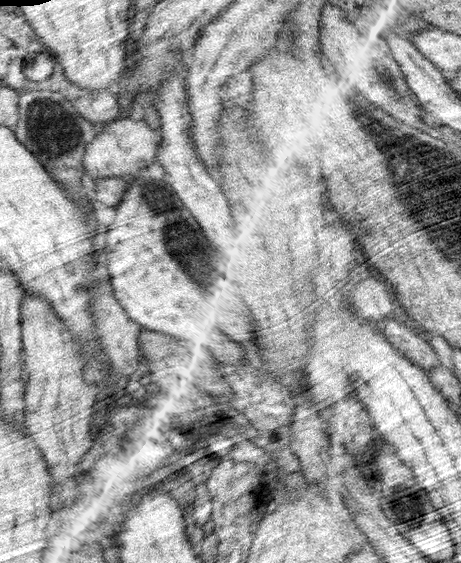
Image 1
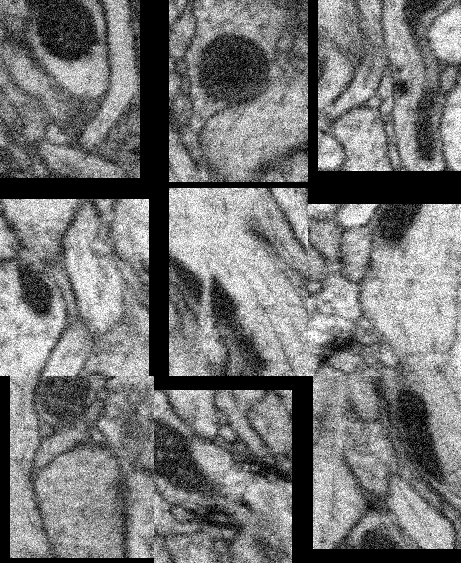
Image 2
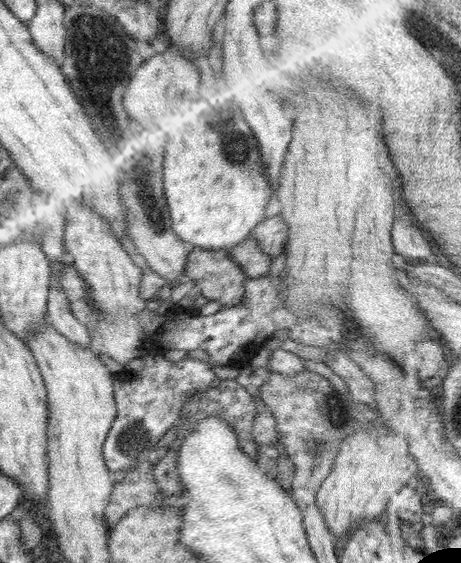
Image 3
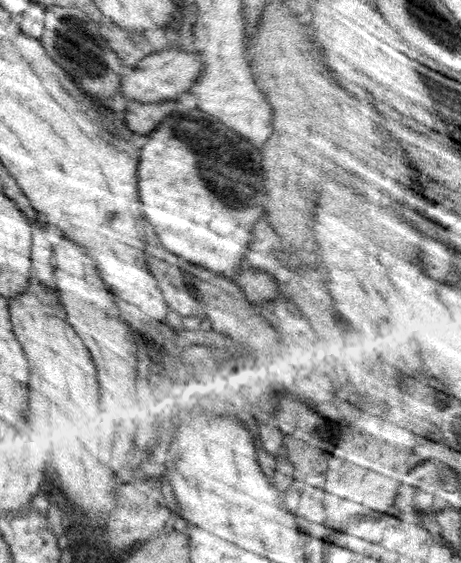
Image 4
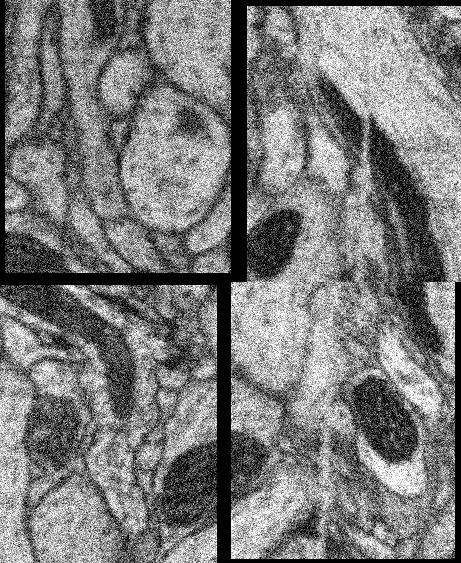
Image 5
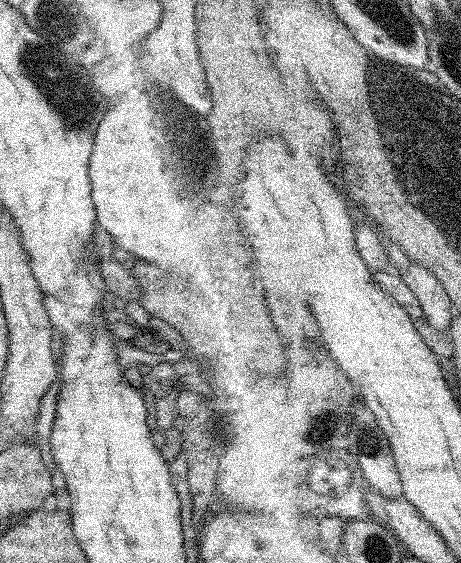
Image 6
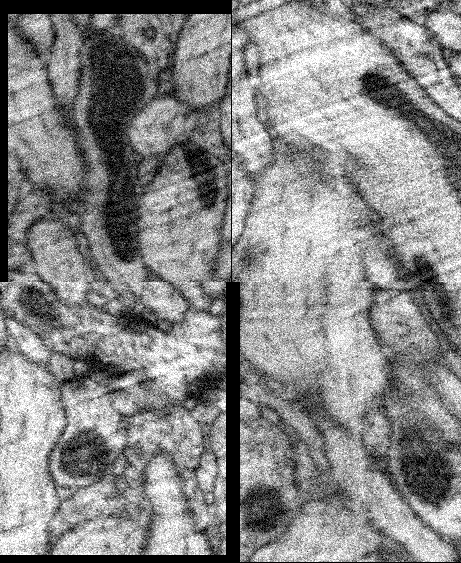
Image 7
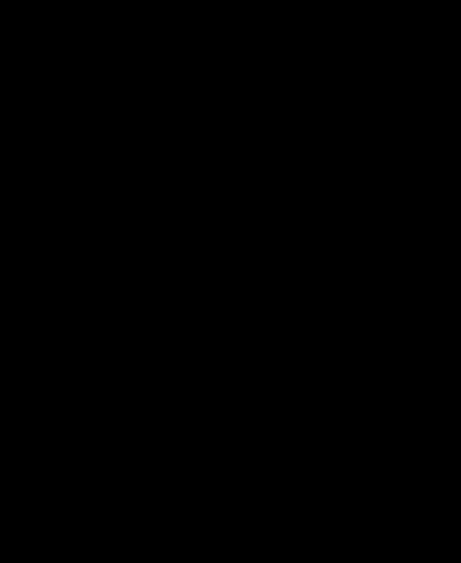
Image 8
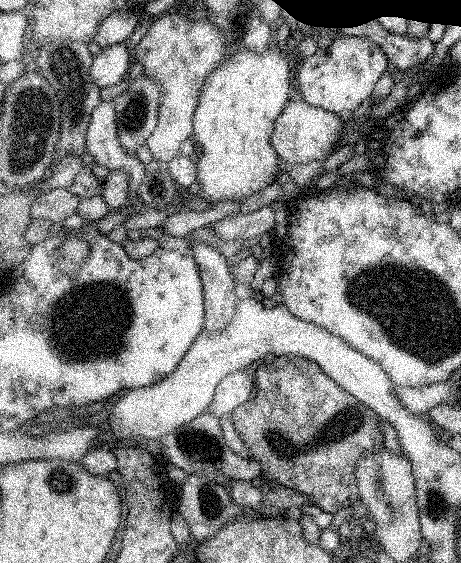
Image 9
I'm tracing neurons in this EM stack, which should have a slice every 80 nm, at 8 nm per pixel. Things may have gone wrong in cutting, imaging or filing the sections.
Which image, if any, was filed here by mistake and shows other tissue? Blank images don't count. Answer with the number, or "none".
9

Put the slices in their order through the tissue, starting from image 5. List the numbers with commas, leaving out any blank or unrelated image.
5, 2, 7, 3, 1, 4, 6

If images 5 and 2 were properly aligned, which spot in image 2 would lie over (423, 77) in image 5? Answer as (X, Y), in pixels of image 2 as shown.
(276, 234)

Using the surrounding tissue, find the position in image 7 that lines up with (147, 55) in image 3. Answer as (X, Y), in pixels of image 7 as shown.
(160, 91)

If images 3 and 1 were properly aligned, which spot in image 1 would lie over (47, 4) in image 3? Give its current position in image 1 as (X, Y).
(1, 86)

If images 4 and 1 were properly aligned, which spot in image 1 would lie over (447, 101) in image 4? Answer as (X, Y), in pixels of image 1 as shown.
(394, 157)

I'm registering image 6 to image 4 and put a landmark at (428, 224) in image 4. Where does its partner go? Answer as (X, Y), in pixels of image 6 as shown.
(346, 201)

